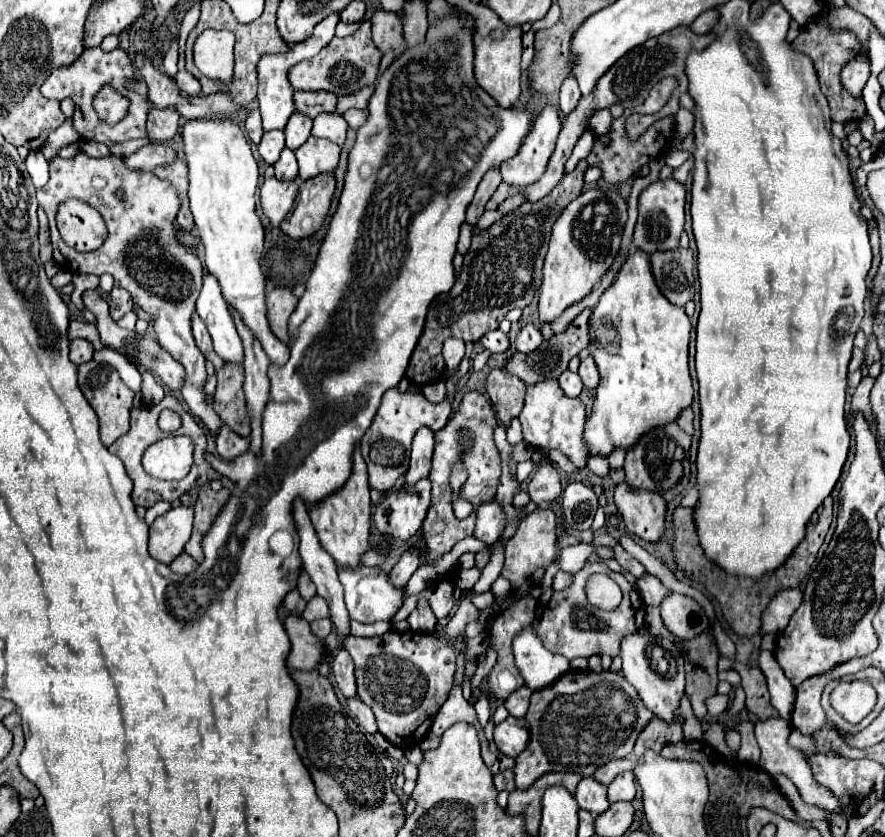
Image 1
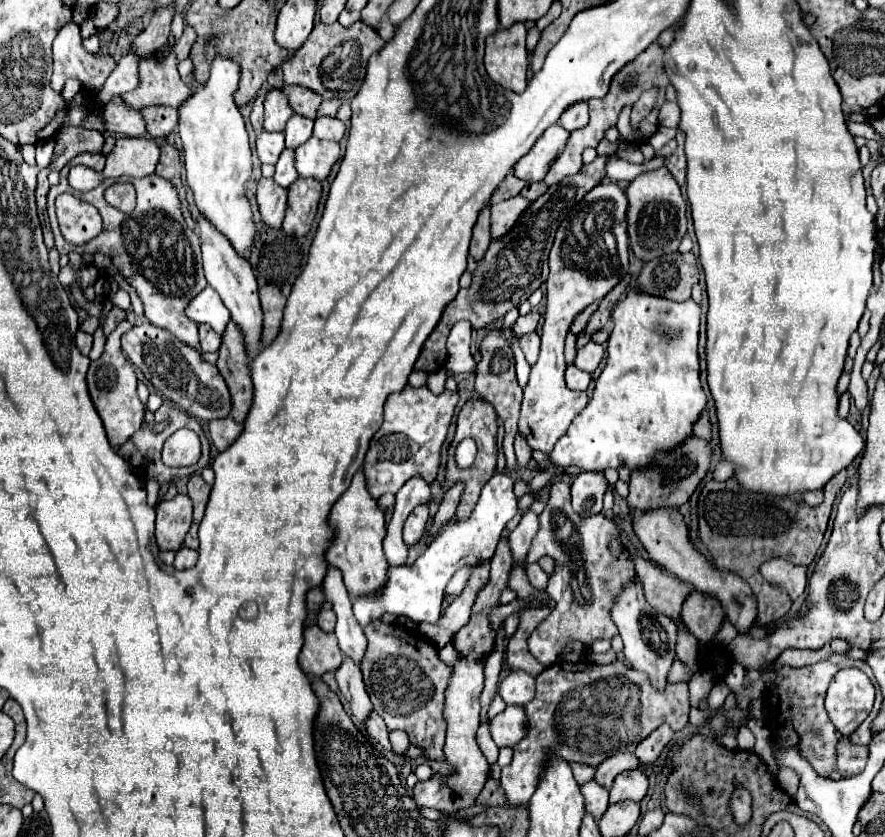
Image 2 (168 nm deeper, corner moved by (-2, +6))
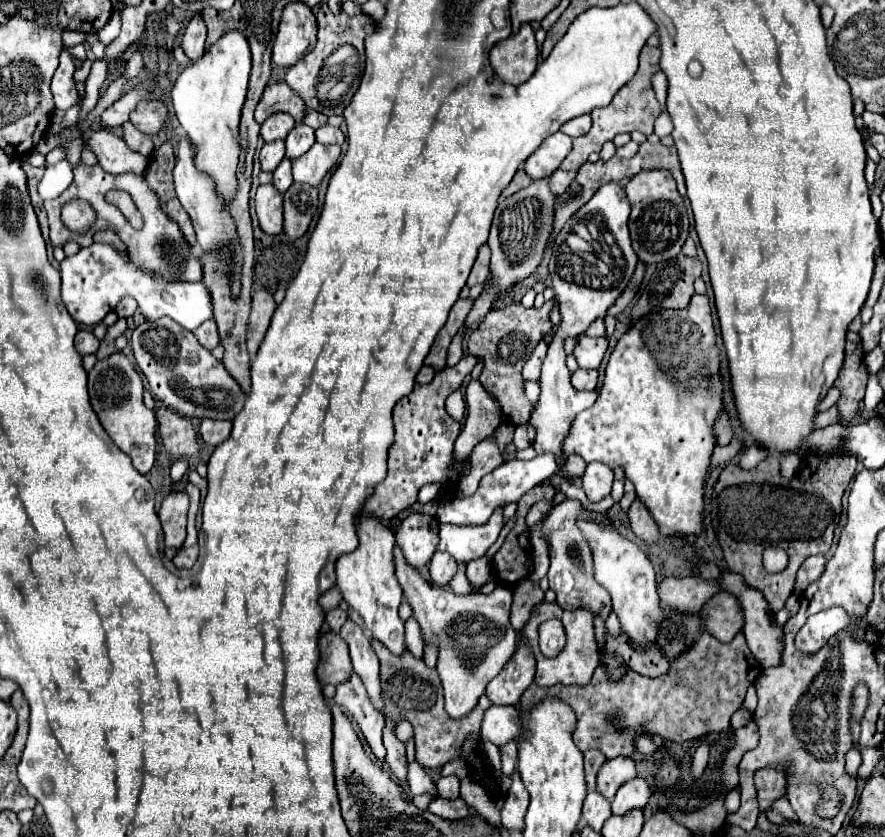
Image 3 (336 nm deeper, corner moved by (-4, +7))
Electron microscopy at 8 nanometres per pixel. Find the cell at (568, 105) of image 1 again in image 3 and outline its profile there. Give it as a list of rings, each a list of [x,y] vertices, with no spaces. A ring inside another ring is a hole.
[[[586,114],[586,116],[574,118],[572,122],[566,122],[566,124],[560,128],[560,132],[568,134],[570,138],[578,138],[578,136],[584,136],[584,134],[590,130],[590,124],[592,124],[592,118],[590,118],[590,114]]]

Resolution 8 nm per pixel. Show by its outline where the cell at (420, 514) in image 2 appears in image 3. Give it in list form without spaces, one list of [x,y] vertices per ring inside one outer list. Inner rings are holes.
[[[428,514],[408,516],[406,520],[402,520],[398,524],[394,534],[396,534],[396,546],[402,550],[402,556],[404,556],[406,564],[416,568],[416,570],[426,566],[432,560],[432,556],[434,556],[434,552],[438,548],[438,522],[436,522],[436,518],[432,518]]]

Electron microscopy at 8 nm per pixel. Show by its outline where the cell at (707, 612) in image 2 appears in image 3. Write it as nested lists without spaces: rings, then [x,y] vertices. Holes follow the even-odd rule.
[[[732,592],[714,594],[700,612],[702,628],[720,642],[732,642],[732,638],[744,626],[744,612],[738,598]]]

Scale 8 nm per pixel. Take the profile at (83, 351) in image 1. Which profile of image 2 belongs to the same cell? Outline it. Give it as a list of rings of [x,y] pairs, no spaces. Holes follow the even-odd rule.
[[[78,331],[78,335],[76,335],[76,345],[78,345],[78,349],[80,349],[82,355],[88,355],[90,349],[92,349],[92,335],[88,335],[88,333],[84,333],[84,331]]]

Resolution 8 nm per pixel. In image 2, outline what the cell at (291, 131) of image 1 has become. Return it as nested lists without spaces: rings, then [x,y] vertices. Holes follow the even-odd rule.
[[[294,113],[294,115],[288,119],[286,129],[284,129],[286,147],[296,149],[296,147],[300,147],[302,143],[306,143],[308,137],[312,135],[312,125],[314,125],[312,119],[306,119],[306,117]]]

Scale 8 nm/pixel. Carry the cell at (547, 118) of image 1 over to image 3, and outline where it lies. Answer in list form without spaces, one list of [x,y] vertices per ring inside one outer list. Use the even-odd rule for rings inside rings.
[[[556,132],[552,134],[552,138],[544,140],[544,146],[540,146],[540,150],[532,154],[532,158],[524,162],[524,170],[532,180],[546,178],[560,168],[562,160],[568,156],[570,150],[572,150],[572,138],[562,132]]]

